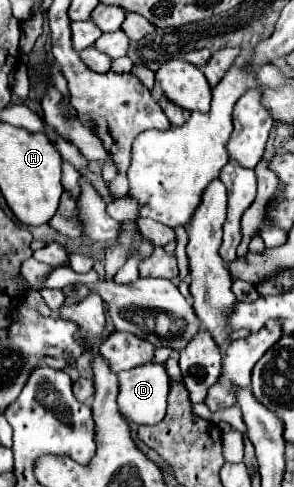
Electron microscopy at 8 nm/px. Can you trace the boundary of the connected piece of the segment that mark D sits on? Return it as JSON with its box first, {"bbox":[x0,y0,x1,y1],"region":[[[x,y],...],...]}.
{"bbox":[117,362,169,424],"region":[[[149,362],[131,370],[125,370],[119,374],[119,398],[117,404],[121,408],[121,414],[129,422],[137,424],[155,424],[161,422],[167,410],[167,394],[169,394],[169,376],[165,370],[165,364]]]}

